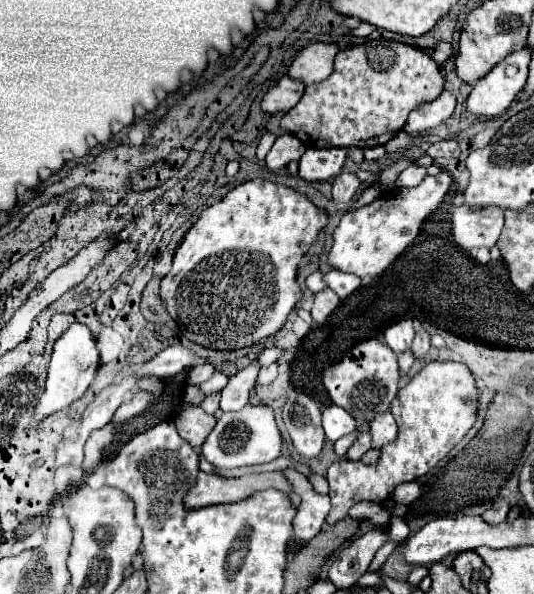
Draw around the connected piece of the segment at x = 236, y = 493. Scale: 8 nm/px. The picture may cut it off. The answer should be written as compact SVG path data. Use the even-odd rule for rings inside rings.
M201 472L197 484L185 496L187 508L201 508L209 504L223 504L233 500L243 500L253 492L277 488L285 494L291 494L291 486L281 472L261 472L261 474L247 474L239 478L223 478L217 474Z

